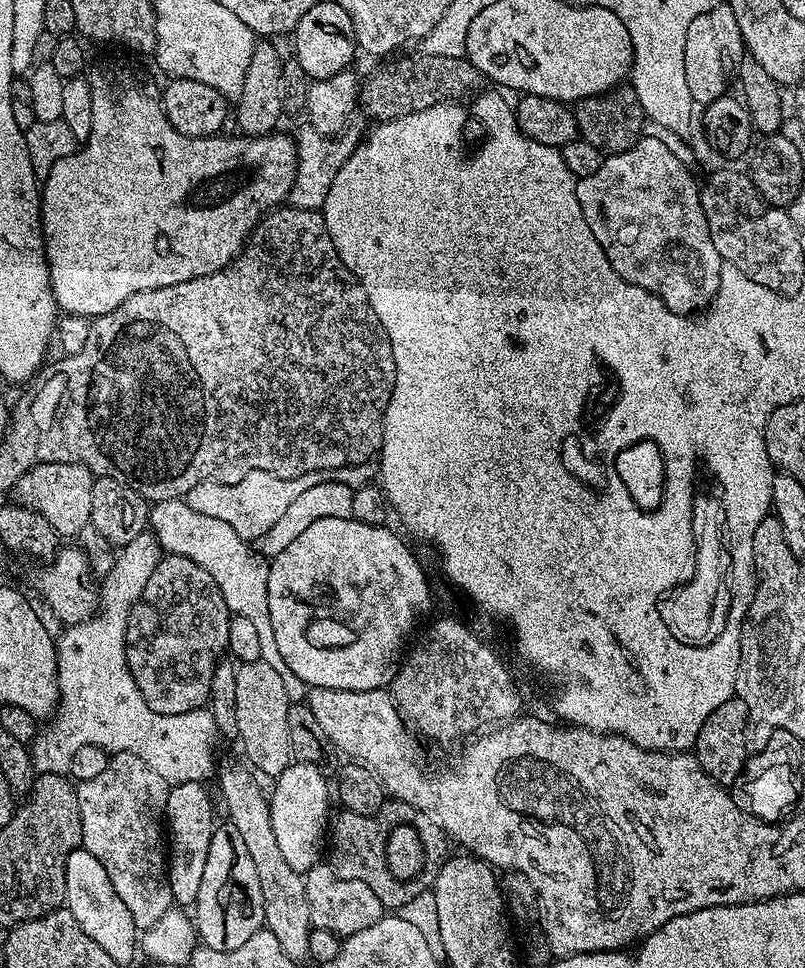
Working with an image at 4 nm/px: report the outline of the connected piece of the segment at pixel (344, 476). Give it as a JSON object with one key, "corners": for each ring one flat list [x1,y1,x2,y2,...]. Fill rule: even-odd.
{"corners":[[367,460,366,463,351,464,346,467,336,467,334,470,312,470,307,474,300,474,294,479,282,479,268,471,251,471,237,483,222,484,213,480,199,483,184,497,186,503,201,514,219,518,230,524,243,539,254,542,262,534,278,522,286,509,294,504,301,494,306,494,313,486,324,484,345,485,352,491,369,487,379,477,379,463]]}

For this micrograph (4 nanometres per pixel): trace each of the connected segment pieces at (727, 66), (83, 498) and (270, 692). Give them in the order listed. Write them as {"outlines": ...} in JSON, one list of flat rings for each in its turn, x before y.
{"outlines":[[[726,2,712,10,700,14,690,22,686,30,686,43,683,47,683,62,685,63,686,86,695,105,707,106,725,91,728,84,728,73,735,71,737,62,742,60,744,40,738,27,738,20]],[[39,464,18,478,14,489,19,503,42,514,54,526,57,536,76,536,92,522,92,472,81,464]],[[261,658,249,664,240,664,234,682,236,717,238,718,239,743,256,759,256,764,269,778,275,778,293,763,290,742,288,710,290,701,286,686,282,686,282,674,274,670,267,659]]]}

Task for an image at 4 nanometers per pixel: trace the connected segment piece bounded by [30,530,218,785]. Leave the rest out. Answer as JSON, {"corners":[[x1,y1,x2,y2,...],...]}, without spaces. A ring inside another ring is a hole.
{"corners":[[146,530,134,538,124,548,119,549,112,569,104,576,104,581,98,584,98,611,89,616,83,624,74,624,67,629,68,633,58,640,58,659,56,662,56,685,60,688,60,698,56,713,60,715,60,728,56,732,41,731,30,745,30,755,40,756,40,760,48,760,48,764,40,764,41,768,64,768,68,762,68,748,76,748,80,740,100,740,98,747,109,753,129,752,142,758,169,785,194,782,199,784,207,781,212,771,215,773,216,756,212,751,216,748,218,733,211,711,207,707,190,710,186,714,160,714,150,708,146,698,138,690,128,668,128,659,124,649,124,631,130,618,130,610,136,605,136,600,146,590,146,582,150,582,150,574,158,566,162,555,160,543,152,530]]}

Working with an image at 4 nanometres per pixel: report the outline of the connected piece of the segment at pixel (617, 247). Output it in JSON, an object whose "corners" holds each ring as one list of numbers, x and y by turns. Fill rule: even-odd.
{"corners":[[643,135,638,140,637,144,636,141,629,143,626,150,605,155,597,165,594,174,577,179,574,195,576,195,578,202,582,206,582,214,590,226,590,230,594,230,594,238,598,238,598,246,602,246,610,266,623,280,631,284,637,284,640,288,652,292,670,311,676,312,679,316,692,316,693,314,703,313,708,305,711,304,712,299,718,294,722,261,714,242,710,238,710,226,706,226,706,214,702,210,702,202,700,201,701,185,699,183,696,184,695,178,692,177,691,171,693,169,679,161,670,152,665,143,658,141,656,138]]}

